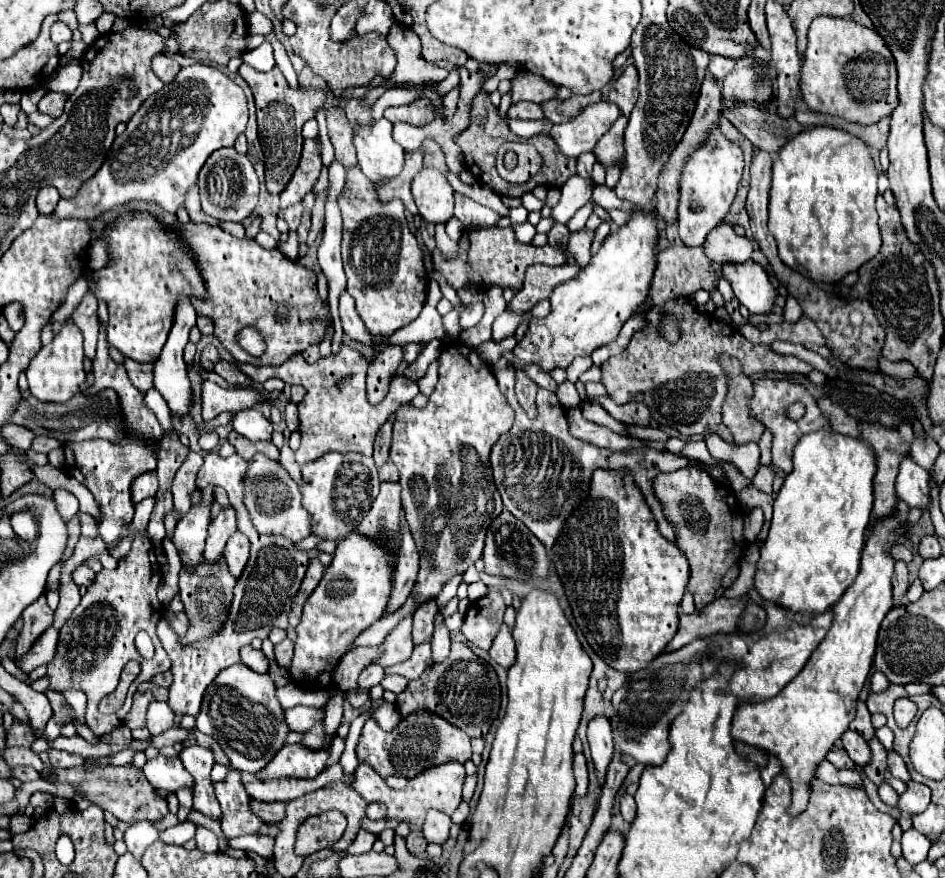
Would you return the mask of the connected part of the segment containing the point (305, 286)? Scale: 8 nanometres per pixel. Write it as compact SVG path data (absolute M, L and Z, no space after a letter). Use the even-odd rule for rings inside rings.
M193 222L173 224L167 228L167 234L191 250L205 286L205 296L191 296L191 304L197 314L213 320L215 334L223 340L235 360L255 366L283 364L293 354L299 354L307 346L323 340L331 314L317 296L315 274L311 270L287 260L277 248L265 250L255 240L235 238L217 226ZM245 326L257 328L263 336L267 348L261 356L251 356L239 346L237 334Z

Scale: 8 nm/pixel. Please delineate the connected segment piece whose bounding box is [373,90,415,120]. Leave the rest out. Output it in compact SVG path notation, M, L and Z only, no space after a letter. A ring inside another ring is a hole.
M387 90L375 104L373 104L373 120L383 118L383 110L387 110L389 106L403 106L413 102L415 92L411 90Z

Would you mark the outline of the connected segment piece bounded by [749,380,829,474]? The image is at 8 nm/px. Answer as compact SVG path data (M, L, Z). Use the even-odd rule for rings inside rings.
M761 380L759 384L755 384L755 392L751 396L749 402L749 410L755 414L755 418L759 418L771 432L773 432L773 466L777 466L779 470L783 470L785 474L789 474L793 470L793 462L791 462L791 454L793 454L793 446L797 444L797 440L807 434L807 432L815 432L821 428L829 428L825 416L821 414L817 402L807 394L805 388L797 386L797 384L789 384L789 382L773 382L773 380ZM801 402L805 406L805 416L801 420L791 420L785 410L795 404Z

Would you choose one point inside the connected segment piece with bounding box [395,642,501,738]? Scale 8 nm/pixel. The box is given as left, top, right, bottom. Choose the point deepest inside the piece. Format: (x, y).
(464, 689)

